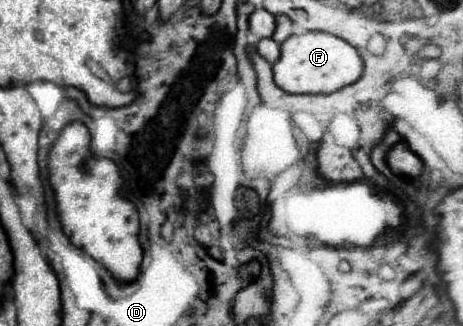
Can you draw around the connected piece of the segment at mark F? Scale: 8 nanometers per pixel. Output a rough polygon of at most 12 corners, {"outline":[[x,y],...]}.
{"outline":[[328,32],[280,44],[274,82],[290,94],[354,84],[362,58]]}

